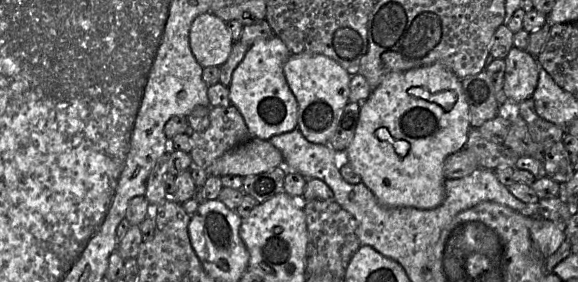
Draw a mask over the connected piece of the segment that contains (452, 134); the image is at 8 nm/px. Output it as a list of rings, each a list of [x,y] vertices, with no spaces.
[[[435,63],[407,71],[390,72],[361,104],[353,140],[345,154],[340,154],[341,161],[350,163],[361,177],[361,182],[382,205],[433,209],[445,199],[444,161],[448,155],[465,147],[471,128],[462,80],[445,66]]]

